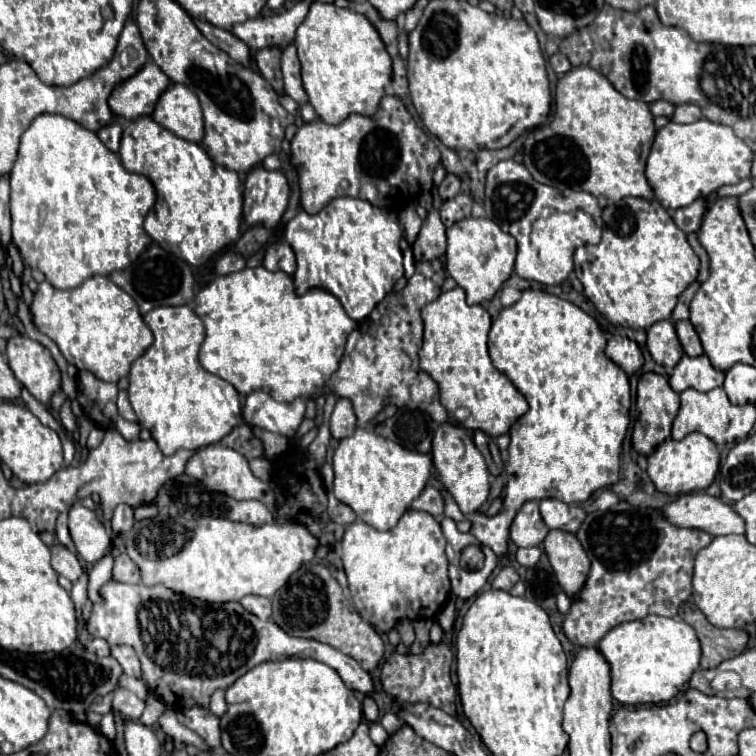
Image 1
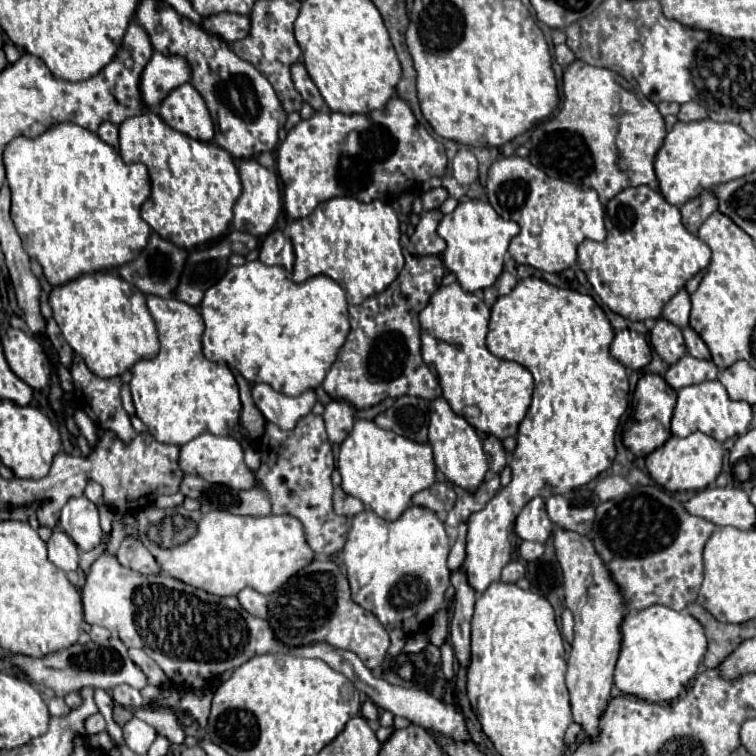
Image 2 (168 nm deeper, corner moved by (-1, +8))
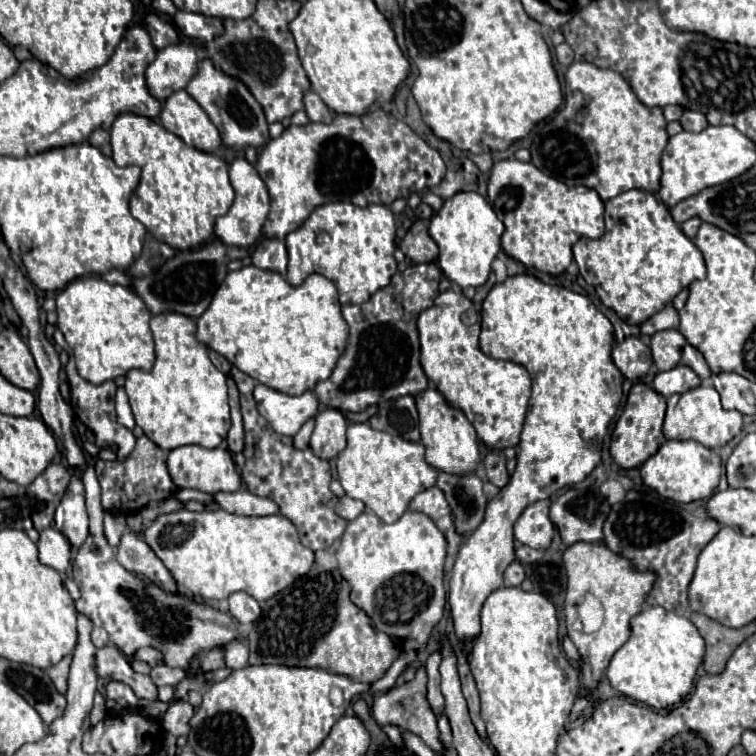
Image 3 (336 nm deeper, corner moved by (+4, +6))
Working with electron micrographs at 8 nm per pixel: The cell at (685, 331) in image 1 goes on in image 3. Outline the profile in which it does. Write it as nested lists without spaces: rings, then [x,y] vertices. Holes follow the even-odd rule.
[[[686,344],[684,350],[682,350],[682,364],[690,366],[698,374],[700,380],[704,380],[704,378],[708,378],[712,374],[708,364],[706,364],[706,360],[704,360],[704,356],[694,346],[690,346],[690,344]]]

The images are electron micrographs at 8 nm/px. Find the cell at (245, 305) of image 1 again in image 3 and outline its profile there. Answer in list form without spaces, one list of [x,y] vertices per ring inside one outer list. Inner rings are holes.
[[[244,266],[236,272],[228,272],[214,294],[210,308],[196,320],[196,324],[196,336],[202,344],[222,354],[230,364],[260,384],[284,394],[304,394],[306,390],[314,390],[320,380],[326,380],[344,352],[348,338],[348,326],[342,318],[338,290],[332,280],[322,274],[310,274],[300,286],[292,286],[278,272],[260,270],[256,266]]]

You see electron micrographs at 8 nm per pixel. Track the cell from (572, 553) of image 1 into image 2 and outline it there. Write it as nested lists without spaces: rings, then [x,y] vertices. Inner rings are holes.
[[[555,528],[553,540],[555,556],[563,570],[565,604],[575,618],[575,638],[567,660],[567,690],[571,696],[571,712],[573,720],[583,728],[585,738],[597,738],[601,734],[601,714],[611,700],[613,670],[621,646],[619,624],[625,616],[625,604],[617,584],[611,580],[603,560],[587,536]]]

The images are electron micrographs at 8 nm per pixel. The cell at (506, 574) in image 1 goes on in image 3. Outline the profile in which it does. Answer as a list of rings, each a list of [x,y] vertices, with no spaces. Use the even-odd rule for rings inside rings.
[[[514,560],[504,572],[504,586],[520,586],[524,582],[524,578],[526,576],[524,576],[522,564],[518,560]]]

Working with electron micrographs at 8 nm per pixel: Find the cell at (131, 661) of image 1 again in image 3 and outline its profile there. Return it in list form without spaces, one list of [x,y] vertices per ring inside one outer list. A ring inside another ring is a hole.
[[[154,666],[150,672],[150,678],[154,680],[156,686],[166,686],[166,684],[178,684],[188,676],[186,670],[182,668],[170,668],[170,666]]]

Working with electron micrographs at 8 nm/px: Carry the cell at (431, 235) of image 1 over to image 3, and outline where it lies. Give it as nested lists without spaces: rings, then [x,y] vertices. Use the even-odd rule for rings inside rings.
[[[416,220],[412,228],[408,230],[406,238],[400,244],[400,250],[410,258],[414,264],[422,262],[434,262],[438,258],[438,246],[436,242],[428,236],[428,220]]]

